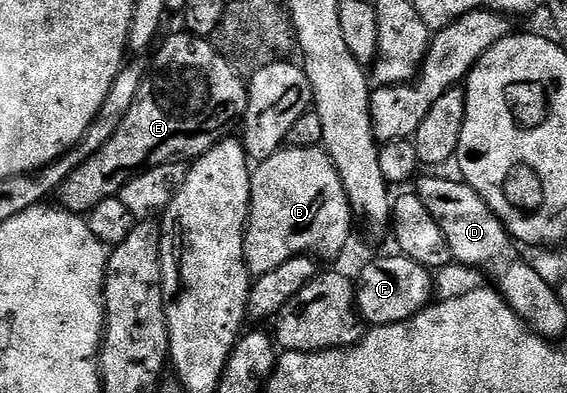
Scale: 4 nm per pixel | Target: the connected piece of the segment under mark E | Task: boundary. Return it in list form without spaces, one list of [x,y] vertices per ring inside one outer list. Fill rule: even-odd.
[[[181,34],[182,36],[170,36],[166,41],[161,41],[162,49],[154,56],[154,65],[149,65],[146,77],[142,80],[140,90],[136,94],[136,102],[132,102],[132,110],[124,114],[124,122],[116,129],[116,134],[88,158],[58,187],[56,200],[66,211],[75,214],[85,214],[92,210],[104,198],[112,198],[118,195],[118,191],[127,184],[130,179],[139,172],[145,172],[148,168],[155,168],[161,164],[178,162],[185,158],[193,162],[202,156],[212,146],[216,146],[221,140],[227,139],[230,132],[239,127],[240,121],[246,115],[246,103],[248,102],[248,84],[229,62],[214,49],[209,39]]]

